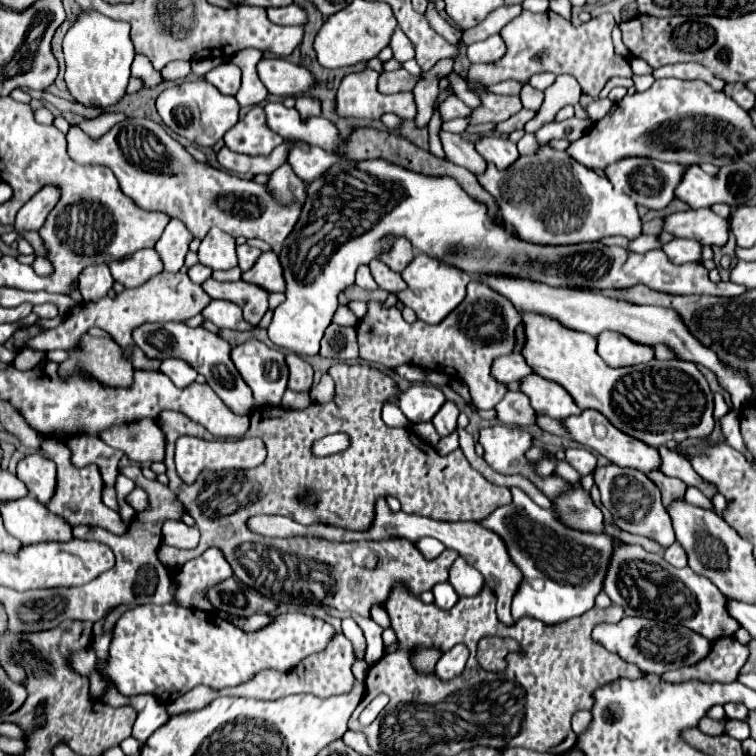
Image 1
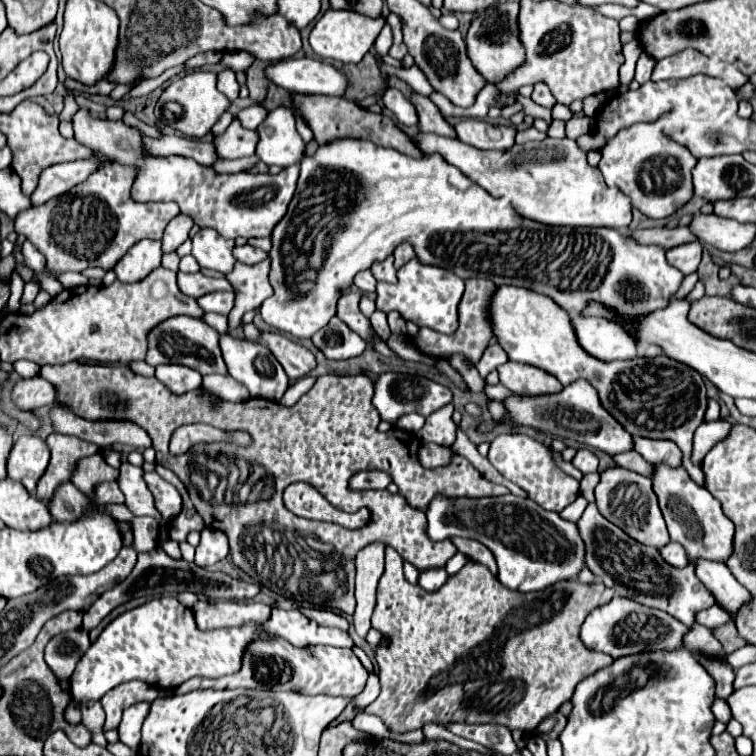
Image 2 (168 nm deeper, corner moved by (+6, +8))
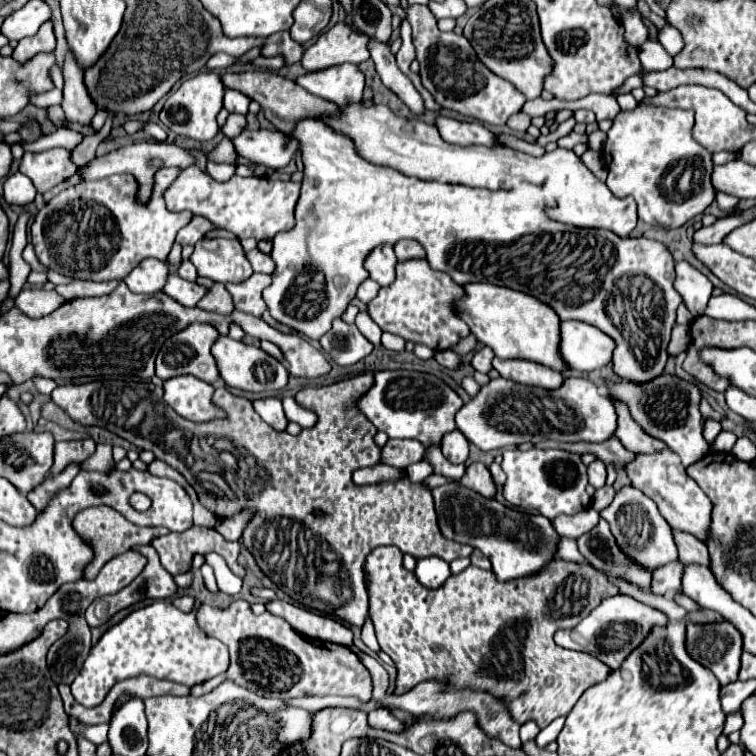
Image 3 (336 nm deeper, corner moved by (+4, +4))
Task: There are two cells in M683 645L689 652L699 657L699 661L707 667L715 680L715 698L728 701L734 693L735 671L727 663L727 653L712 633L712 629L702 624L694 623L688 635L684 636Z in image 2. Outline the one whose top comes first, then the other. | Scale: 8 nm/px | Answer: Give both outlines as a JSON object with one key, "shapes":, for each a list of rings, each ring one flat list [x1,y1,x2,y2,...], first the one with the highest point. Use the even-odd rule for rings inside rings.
{"shapes":[[[694,623,688,635,684,636,683,645,696,657,707,657,707,659,719,659,727,663,727,653,712,633,712,629,705,628,702,624]],[[699,657,699,661,707,667,711,677,715,680,715,698,728,701,728,698,734,693,735,671,729,663,723,663,719,659,707,659]]]}

